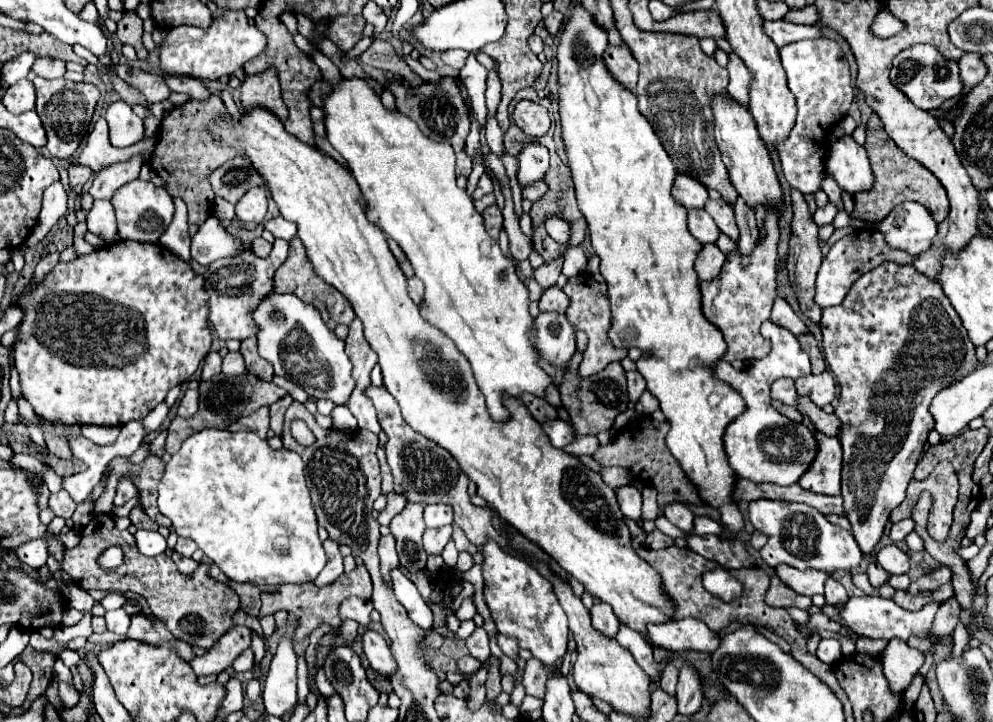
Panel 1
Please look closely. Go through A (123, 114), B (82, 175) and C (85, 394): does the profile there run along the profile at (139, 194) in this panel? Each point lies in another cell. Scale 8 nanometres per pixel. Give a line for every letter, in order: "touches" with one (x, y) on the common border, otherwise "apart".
A: apart
B: apart
C: touches (139, 241)

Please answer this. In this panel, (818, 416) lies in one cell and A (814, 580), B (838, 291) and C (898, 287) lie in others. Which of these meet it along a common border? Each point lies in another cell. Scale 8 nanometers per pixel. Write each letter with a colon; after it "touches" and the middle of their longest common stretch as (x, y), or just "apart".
A: apart
B: apart
C: touches (839, 423)

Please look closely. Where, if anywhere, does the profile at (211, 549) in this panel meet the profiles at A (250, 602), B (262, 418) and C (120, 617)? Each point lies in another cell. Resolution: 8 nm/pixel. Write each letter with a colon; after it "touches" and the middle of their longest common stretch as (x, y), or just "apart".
A: touches (246, 582)
B: touches (246, 430)
C: apart

